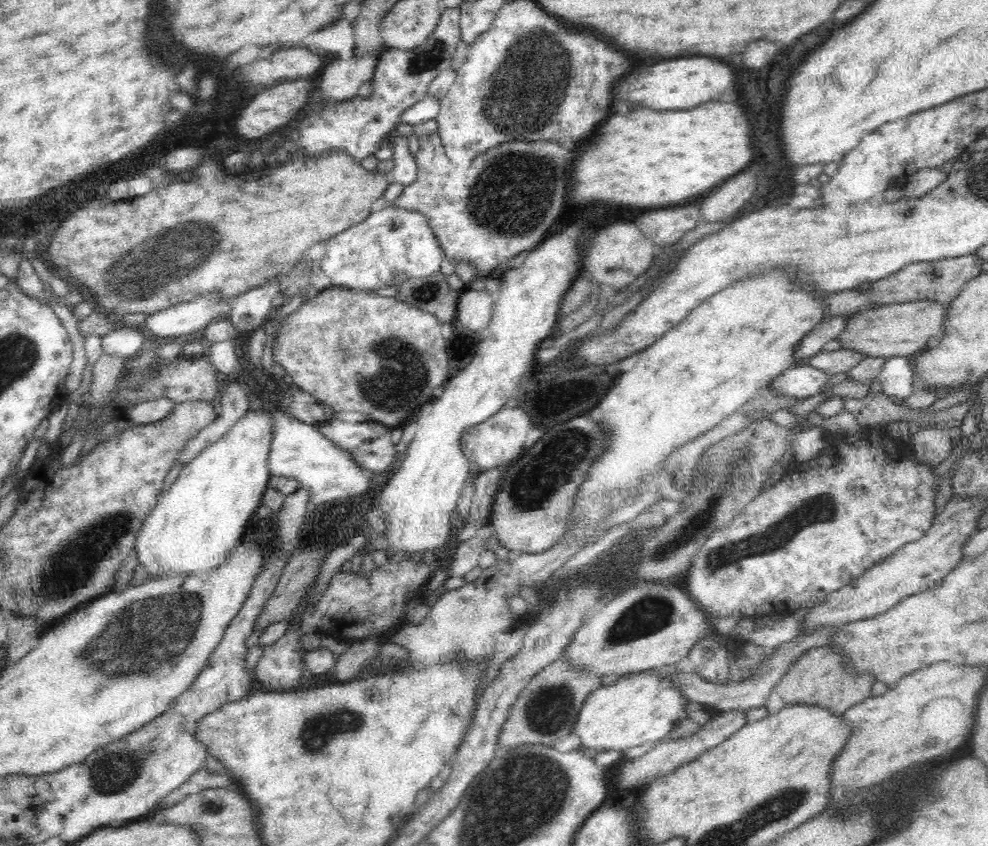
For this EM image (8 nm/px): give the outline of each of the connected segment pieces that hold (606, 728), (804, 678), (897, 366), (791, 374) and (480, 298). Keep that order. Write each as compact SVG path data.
M663 669L634 672L618 677L615 684L594 690L580 709L573 734L579 736L579 748L594 754L617 750L622 752L648 742L664 740L673 730L674 723L687 718L684 706L690 703L682 697L680 688L667 678Z
M826 644L823 647L810 648L798 657L766 701L768 715L772 716L792 704L820 705L822 708L829 708L834 714L842 714L847 708L870 698L875 678L871 674L855 674L847 670L847 662L843 660L843 656L837 646Z
M911 358L886 359L886 363L878 376L883 386L883 392L888 396L896 396L902 401L916 392L916 390L913 390L914 377Z
M794 365L771 382L776 396L794 396L804 399L820 393L820 388L832 374L810 365Z
M469 287L462 290L457 304L457 320L468 330L485 332L493 312L492 296L484 290L475 291Z

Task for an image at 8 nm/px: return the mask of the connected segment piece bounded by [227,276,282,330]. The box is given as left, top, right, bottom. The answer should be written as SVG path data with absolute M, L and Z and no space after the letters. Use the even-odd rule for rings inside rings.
M282 276L268 278L262 286L246 290L232 299L227 317L238 330L258 330L267 322L272 298L280 292Z

